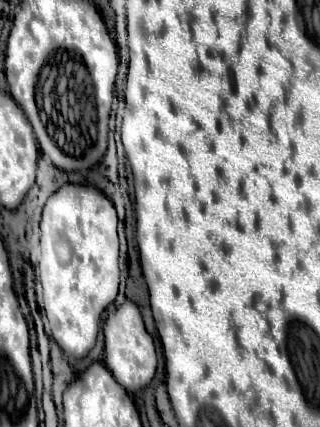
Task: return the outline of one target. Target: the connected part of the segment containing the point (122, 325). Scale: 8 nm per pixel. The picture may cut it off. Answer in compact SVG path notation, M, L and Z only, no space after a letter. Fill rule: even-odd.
M125 300L113 314L107 316L103 324L103 332L105 332L105 364L113 372L117 382L129 394L145 388L155 376L157 354L155 354L153 338L145 330L137 304L133 304L131 300Z

